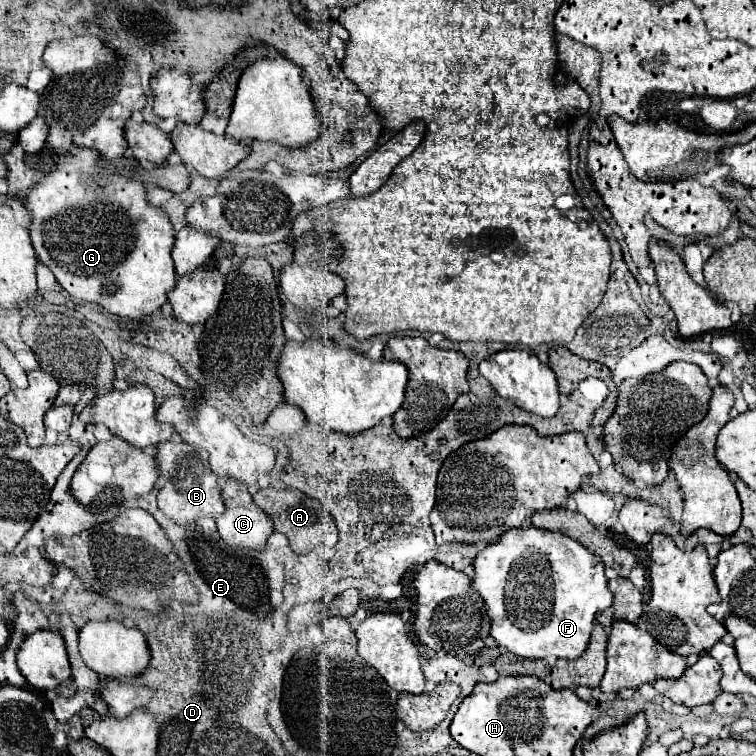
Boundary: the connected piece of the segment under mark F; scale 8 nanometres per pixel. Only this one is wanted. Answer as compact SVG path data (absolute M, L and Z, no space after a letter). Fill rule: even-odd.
M524 525L520 529L510 529L500 541L490 543L474 561L476 577L472 587L486 601L492 619L492 637L496 643L524 659L578 659L590 641L594 617L598 611L612 605L612 593L608 589L608 579L604 575L602 561L592 555L584 545L566 537L564 533L554 533L546 529L536 529Z

